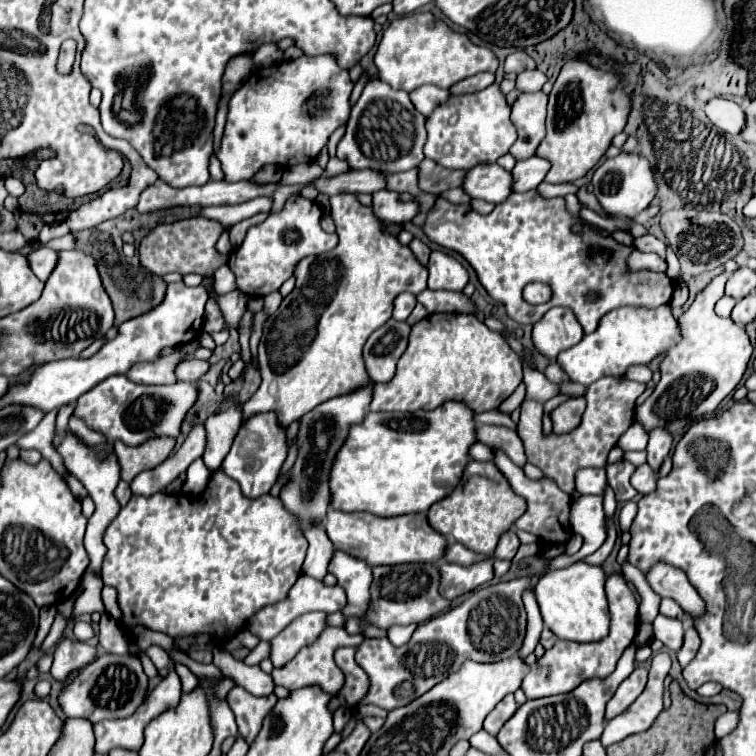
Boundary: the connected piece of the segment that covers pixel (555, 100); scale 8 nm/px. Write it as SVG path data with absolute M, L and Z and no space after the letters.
M569 60L549 94L547 136L537 148L537 156L551 162L545 182L573 182L595 168L611 146L613 136L625 128L629 110L631 96L623 92L623 80L617 74L601 72L581 60Z

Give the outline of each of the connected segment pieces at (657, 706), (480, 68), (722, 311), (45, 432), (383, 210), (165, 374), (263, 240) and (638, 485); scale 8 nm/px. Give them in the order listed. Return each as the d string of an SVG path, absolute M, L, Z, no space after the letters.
M649 674L649 682L639 698L623 712L607 722L600 738L604 748L621 741L631 734L651 728L659 712L663 710L663 680L667 674Z
M417 12L395 18L383 32L373 58L379 78L395 90L411 92L423 84L449 88L459 80L475 76L477 72L495 72L497 56L483 46L475 46L465 34L451 30L443 20L431 12Z
M723 296L717 304L715 304L715 312L721 316L721 318L729 318L731 316L731 310L735 306L735 298L729 298L729 296Z
M51 410L49 414L45 414L45 418L39 422L39 426L29 432L27 436L23 436L17 444L19 448L35 448L39 450L47 460L51 460L51 466L55 466L55 470L59 474L65 474L65 464L63 464L63 458L59 456L59 452L53 448L53 434L55 434L55 416L57 416L57 410Z
M377 190L371 196L373 196L373 212L383 222L405 224L417 214L417 204L399 200L399 194L395 194L395 192Z
M191 342L191 344L185 344L183 348L175 350L171 356L165 356L165 358L153 360L153 362L135 364L127 372L127 378L133 380L135 384L153 384L153 386L173 384L177 380L175 378L175 372L173 372L175 366L177 366L177 362L181 360L181 356L185 356L187 352L193 352L195 348L199 348L199 344L197 342Z
M293 196L281 212L269 214L267 220L251 226L243 244L229 256L229 268L237 276L237 288L249 296L267 296L277 292L281 284L291 278L293 268L301 258L333 250L337 246L337 236L327 234L321 228L321 214L319 204L305 200L303 196Z
M641 464L641 466L633 472L633 476L631 476L631 484L633 484L633 488L635 488L641 496L645 496L645 494L651 494L651 492L655 490L657 476L655 476L655 472L651 470L649 464Z

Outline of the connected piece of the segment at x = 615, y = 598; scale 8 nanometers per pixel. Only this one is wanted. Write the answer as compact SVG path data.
M619 572L607 576L605 594L607 594L609 616L611 616L609 634L603 640L599 640L599 642L587 642L587 644L563 642L563 640L555 642L553 648L545 650L545 654L535 662L535 666L523 678L521 688L523 688L527 698L545 698L545 696L565 694L565 692L571 692L573 688L577 688L583 680L607 678L615 670L617 660L621 658L625 648L629 644L633 644L633 638L637 634L637 628L639 628L637 608L639 608L639 604L635 600L631 588L627 586L623 574L619 574Z

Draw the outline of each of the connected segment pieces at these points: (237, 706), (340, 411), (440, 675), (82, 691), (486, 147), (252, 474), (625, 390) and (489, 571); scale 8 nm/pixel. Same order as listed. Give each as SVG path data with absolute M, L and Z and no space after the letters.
M241 686L231 688L231 692L227 694L227 704L231 706L231 710L235 714L235 720L237 720L237 726L239 726L239 734L249 744L259 734L261 722L271 712L275 702L277 702L275 694L253 696L245 688L241 688Z
M373 384L369 388L351 392L349 396L339 396L339 398L327 400L301 418L299 456L291 470L293 472L291 482L281 490L281 500L283 500L285 508L301 520L301 528L321 522L323 516L327 514L329 500L331 500L329 486L327 486L331 464L335 460L335 454L339 452L339 448L343 446L343 442L347 438L349 426L359 424L365 418L367 408L371 404L371 394L373 394Z
M515 578L499 584L477 588L463 604L419 624L411 640L401 648L393 646L387 638L363 640L355 652L355 662L367 672L371 688L361 704L375 704L385 710L401 708L457 672L465 660L499 662L515 656L523 644L527 626L521 594L531 580Z
M103 654L97 656L87 668L79 670L59 692L57 700L65 716L87 718L93 724L107 718L125 718L137 710L147 694L147 676L141 668L141 660L131 654Z
M491 84L471 94L451 96L447 102L439 104L431 116L427 116L425 156L449 170L469 170L475 164L495 162L505 156L517 140L517 130L509 114L511 106L507 104L499 84Z
M263 412L247 418L241 424L221 468L225 470L227 476L239 482L247 498L259 498L261 494L267 494L271 486L277 482L285 458L287 458L287 430L279 424L275 412Z
M607 376L597 382L593 382L587 392L587 410L583 414L581 424L569 432L569 434L549 434L543 436L541 432L541 414L543 414L543 404L537 400L525 400L521 404L521 418L519 418L519 438L525 444L525 454L527 460L541 468L547 478L551 478L563 492L571 494L575 490L575 472L579 468L603 468L607 462L609 450L617 444L619 436L633 424L633 414L635 414L635 400L639 394L645 390L645 384L621 378L621 376Z
M493 556L483 560L483 564L449 564L441 562L441 594L449 600L455 600L461 594L475 590L477 586L489 582L493 578Z

